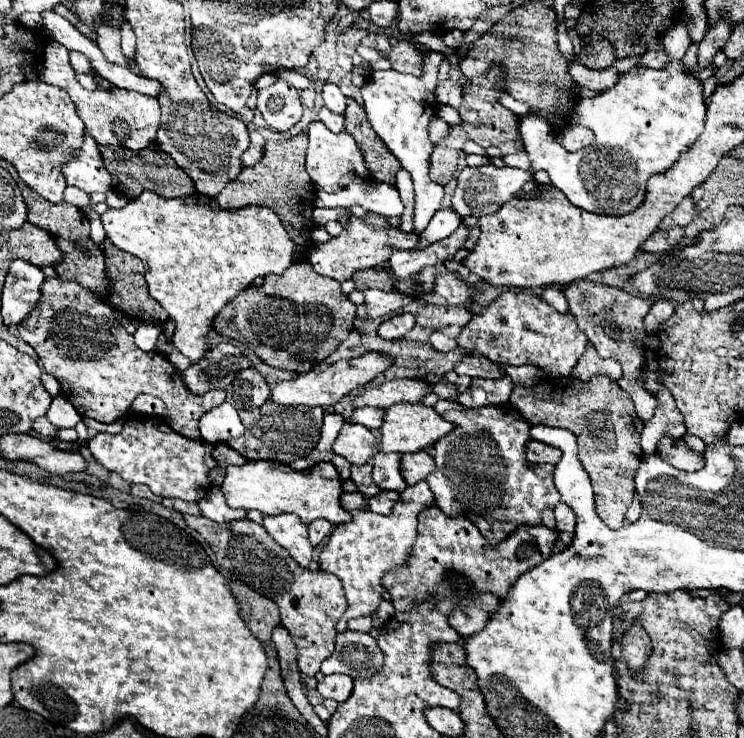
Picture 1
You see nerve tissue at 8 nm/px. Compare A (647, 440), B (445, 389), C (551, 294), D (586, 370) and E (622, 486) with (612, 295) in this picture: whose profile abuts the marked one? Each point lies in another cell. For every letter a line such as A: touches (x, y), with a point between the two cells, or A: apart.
A: touches (654, 409)
B: apart
C: touches (564, 297)
D: touches (608, 358)
E: touches (631, 401)

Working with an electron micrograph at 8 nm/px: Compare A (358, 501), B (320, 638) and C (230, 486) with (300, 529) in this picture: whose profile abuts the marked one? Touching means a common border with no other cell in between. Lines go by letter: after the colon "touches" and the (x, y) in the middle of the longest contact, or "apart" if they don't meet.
A: apart
B: touches (283, 547)
C: touches (291, 513)

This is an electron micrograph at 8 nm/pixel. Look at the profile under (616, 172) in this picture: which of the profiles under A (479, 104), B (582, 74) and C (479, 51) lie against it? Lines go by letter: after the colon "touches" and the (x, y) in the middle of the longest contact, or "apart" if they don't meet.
A: touches (519, 134)
B: touches (611, 86)
C: touches (544, 120)

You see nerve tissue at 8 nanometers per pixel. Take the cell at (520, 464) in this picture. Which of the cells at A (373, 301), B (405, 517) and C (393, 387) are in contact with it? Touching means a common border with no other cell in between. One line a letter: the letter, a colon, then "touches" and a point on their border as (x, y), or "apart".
A: apart
B: touches (431, 491)
C: apart

